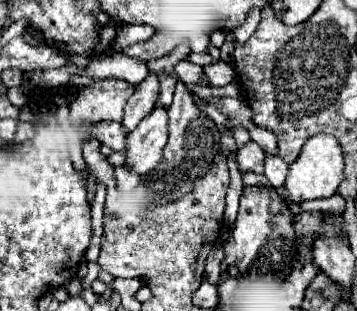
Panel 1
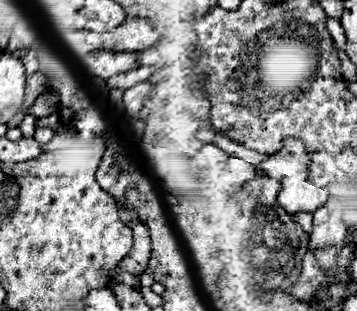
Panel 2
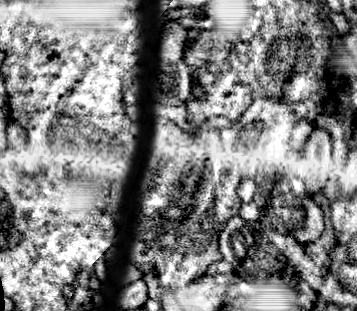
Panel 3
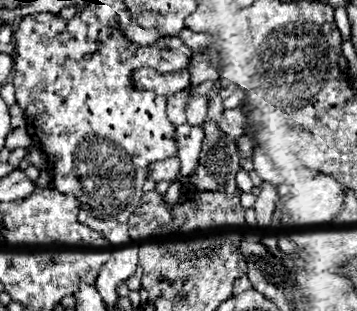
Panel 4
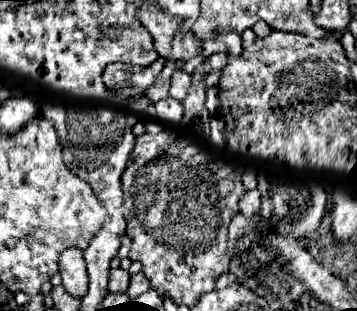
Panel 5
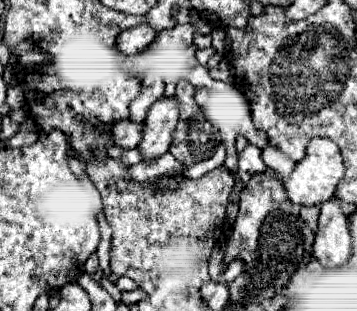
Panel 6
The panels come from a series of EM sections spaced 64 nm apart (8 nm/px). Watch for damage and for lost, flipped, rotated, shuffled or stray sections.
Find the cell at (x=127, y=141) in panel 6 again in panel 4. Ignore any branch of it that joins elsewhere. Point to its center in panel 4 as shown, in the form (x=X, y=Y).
(x=166, y=171)

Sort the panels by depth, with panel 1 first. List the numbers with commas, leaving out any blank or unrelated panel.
1, 6, 2, 4, 5, 3

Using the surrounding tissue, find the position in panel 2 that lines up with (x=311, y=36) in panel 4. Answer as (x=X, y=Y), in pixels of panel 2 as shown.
(x=300, y=39)

